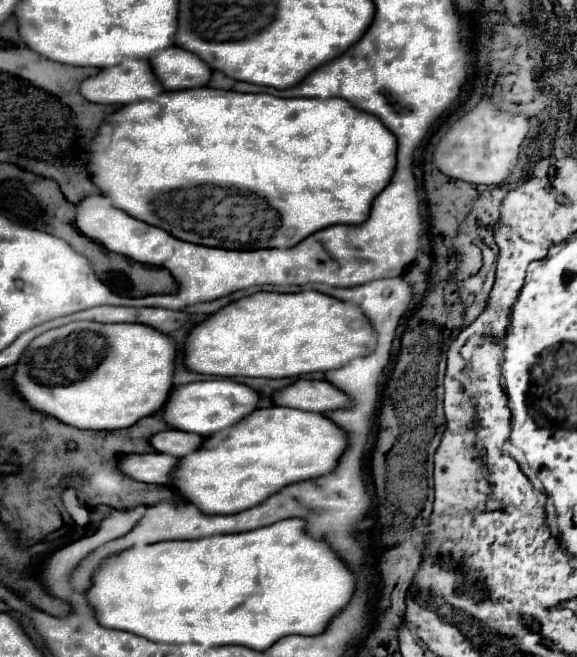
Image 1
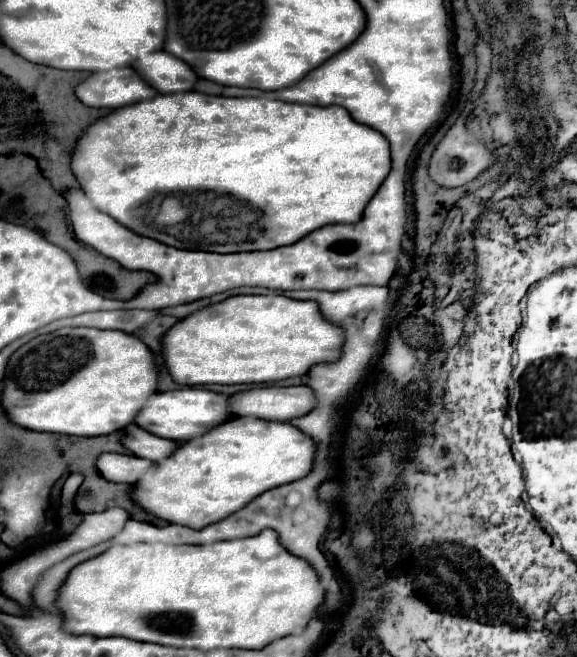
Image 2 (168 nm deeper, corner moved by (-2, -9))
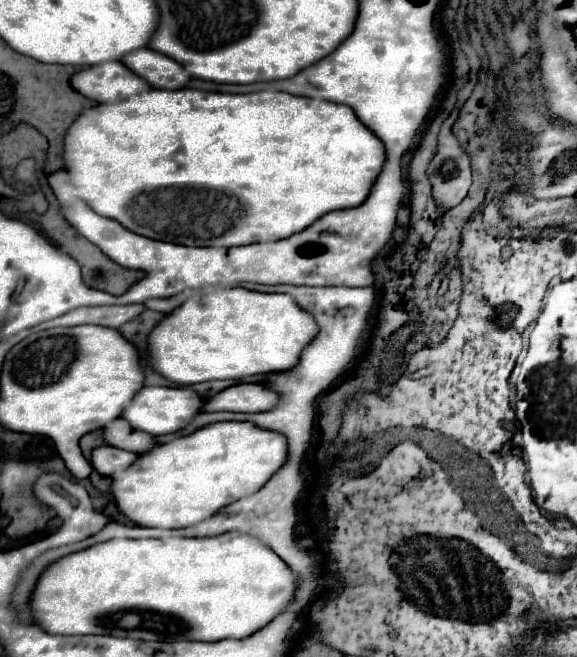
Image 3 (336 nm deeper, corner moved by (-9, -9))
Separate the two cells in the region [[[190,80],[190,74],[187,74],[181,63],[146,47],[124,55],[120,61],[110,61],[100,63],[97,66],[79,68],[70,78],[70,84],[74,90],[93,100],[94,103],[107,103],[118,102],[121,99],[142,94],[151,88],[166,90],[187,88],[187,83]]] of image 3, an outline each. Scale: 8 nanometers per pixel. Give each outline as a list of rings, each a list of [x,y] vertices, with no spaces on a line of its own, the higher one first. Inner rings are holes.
[[[149,47],[124,55],[120,62],[126,64],[126,67],[136,75],[142,76],[151,88],[183,89],[187,88],[187,83],[191,80],[190,74],[187,74],[181,63],[152,51]]]
[[[120,61],[79,68],[70,78],[74,90],[94,103],[118,102],[150,90],[151,85]]]

